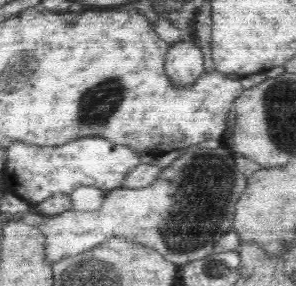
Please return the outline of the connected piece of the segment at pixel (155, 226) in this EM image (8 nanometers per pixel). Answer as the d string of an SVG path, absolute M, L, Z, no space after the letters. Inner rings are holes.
M227 147L208 149L194 148L182 154L168 167L162 168L160 179L140 189L118 188L106 192L102 207L94 211L68 210L61 214L45 216L37 228L45 237L45 256L48 264L56 264L62 259L94 249L106 239L122 237L152 247L161 253L164 260L182 267L195 260L205 259L213 253L216 242L228 230L233 229L234 205L247 186L246 176L236 171L236 163Z

